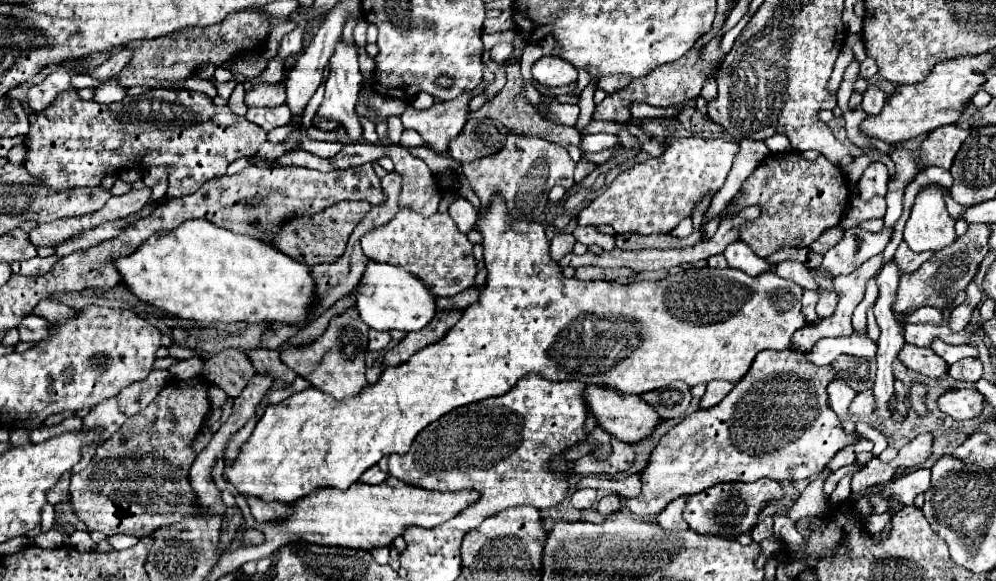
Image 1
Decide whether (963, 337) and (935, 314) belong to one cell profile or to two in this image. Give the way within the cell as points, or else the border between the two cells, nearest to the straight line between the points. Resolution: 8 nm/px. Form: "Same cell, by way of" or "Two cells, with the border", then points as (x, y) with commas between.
Two cells, with the border (904, 324), (917, 324), (923, 322), (940, 323), (942, 321), (942, 310)

